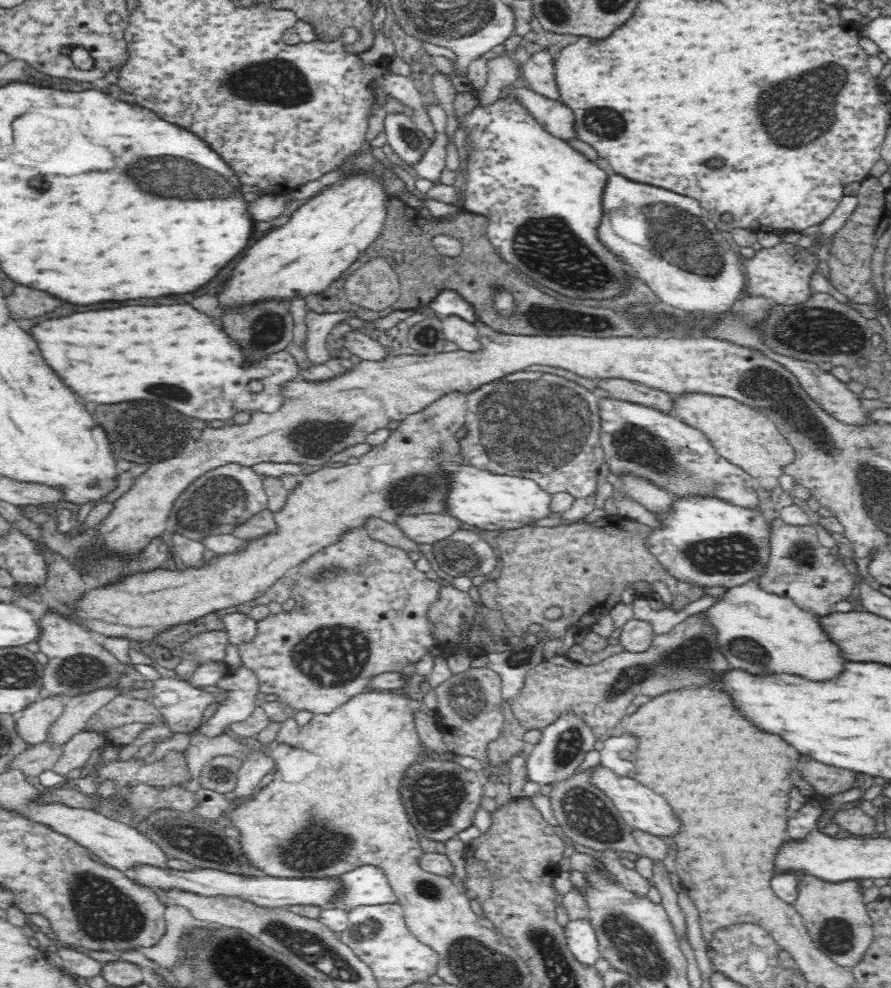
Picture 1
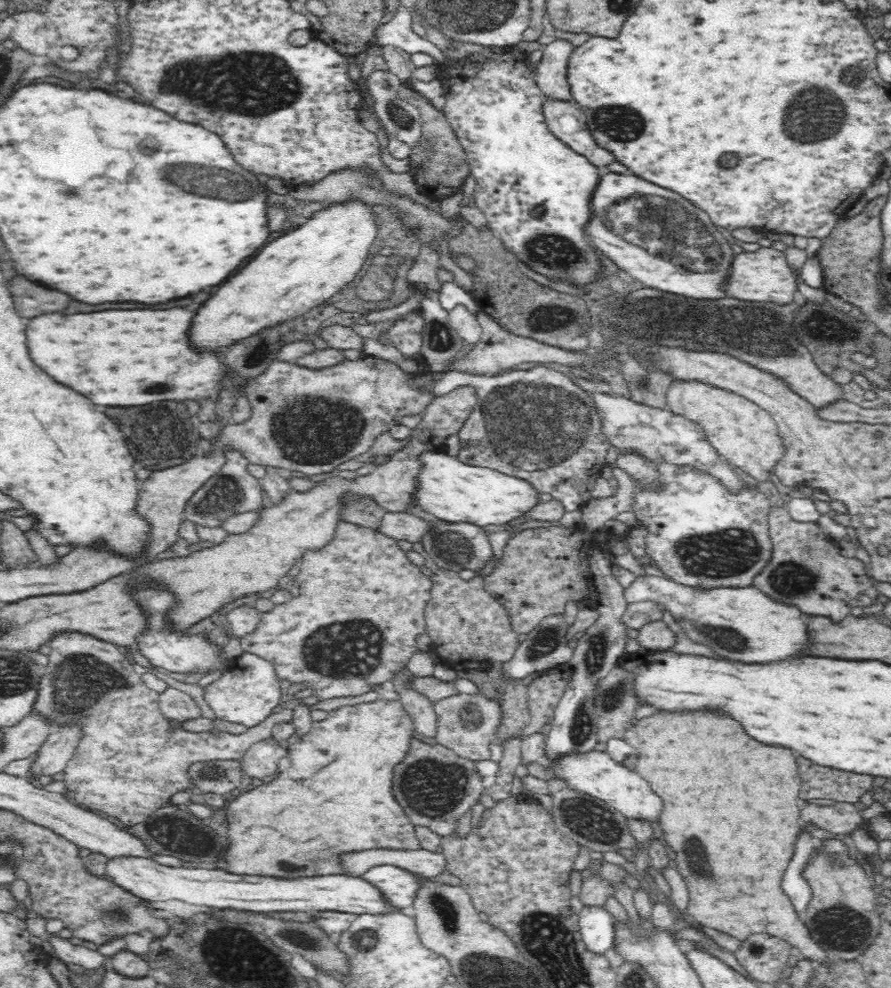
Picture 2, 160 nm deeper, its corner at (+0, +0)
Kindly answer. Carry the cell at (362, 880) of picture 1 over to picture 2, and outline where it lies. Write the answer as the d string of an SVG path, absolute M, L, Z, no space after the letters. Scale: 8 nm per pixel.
M394 865L368 867L359 877L377 888L379 896L393 908L408 911L412 908L413 894L417 884L417 873L410 873Z

